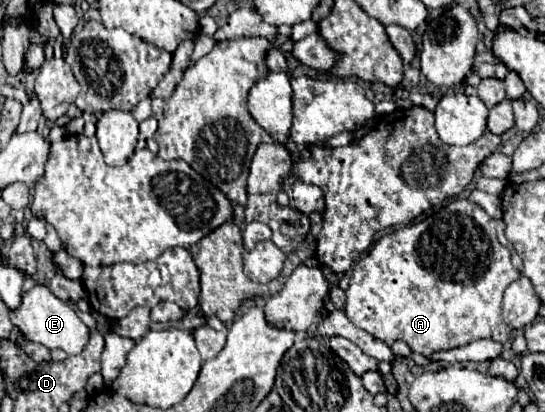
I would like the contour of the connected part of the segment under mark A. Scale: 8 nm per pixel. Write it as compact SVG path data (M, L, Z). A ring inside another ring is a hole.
M452 199L432 217L380 237L352 269L344 307L344 311L348 309L348 319L386 345L402 339L412 351L426 357L474 339L506 343L512 329L500 315L502 295L520 273L512 267L510 251L496 239L494 225L494 219L488 219L478 205L468 203L468 199Z

